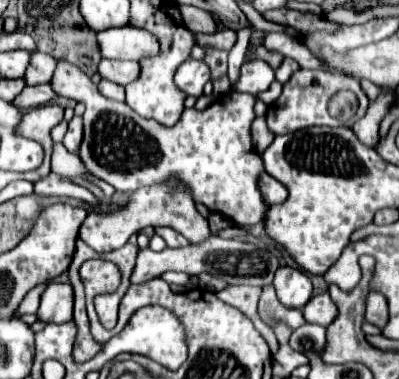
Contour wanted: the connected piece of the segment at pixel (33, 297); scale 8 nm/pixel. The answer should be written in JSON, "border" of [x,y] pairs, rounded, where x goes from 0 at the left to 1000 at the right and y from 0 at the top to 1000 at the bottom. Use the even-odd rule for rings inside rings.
{"border":[[[100,747],[100,752],[90,752],[65,784],[60,784],[60,794],[55,794],[55,805],[50,805],[50,821],[40,826],[40,836],[50,836],[50,831],[60,831],[60,826],[90,826],[95,821],[95,805],[100,805],[100,778],[105,778],[105,768],[110,768],[110,757],[115,757],[120,747]]]}

